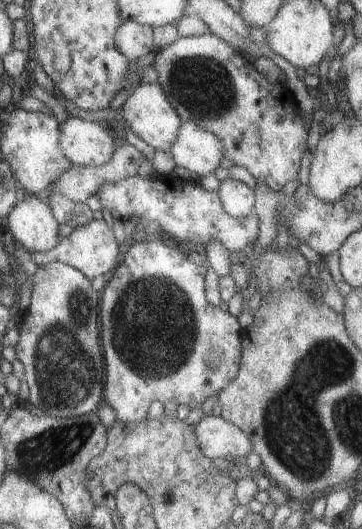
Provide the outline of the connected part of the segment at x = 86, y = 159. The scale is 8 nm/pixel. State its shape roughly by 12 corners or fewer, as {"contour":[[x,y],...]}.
{"contour":[[69,116],[61,148],[74,166],[117,153],[109,125]]}

